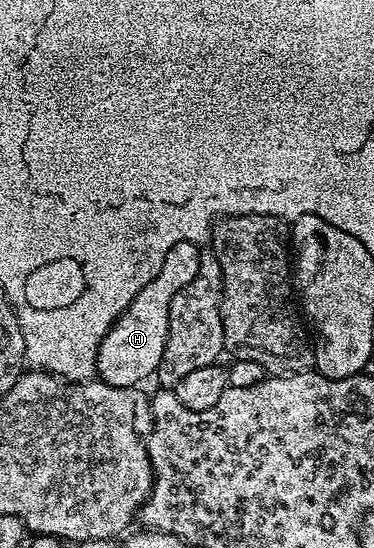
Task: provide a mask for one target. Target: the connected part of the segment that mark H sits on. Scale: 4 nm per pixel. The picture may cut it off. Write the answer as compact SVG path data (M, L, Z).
M178 241L166 253L162 269L130 301L130 305L112 322L112 327L102 337L100 348L96 351L96 375L112 387L134 387L143 384L143 379L151 380L162 361L162 353L168 340L168 322L170 321L170 301L174 293L186 289L194 277L198 277L201 248L190 241Z

